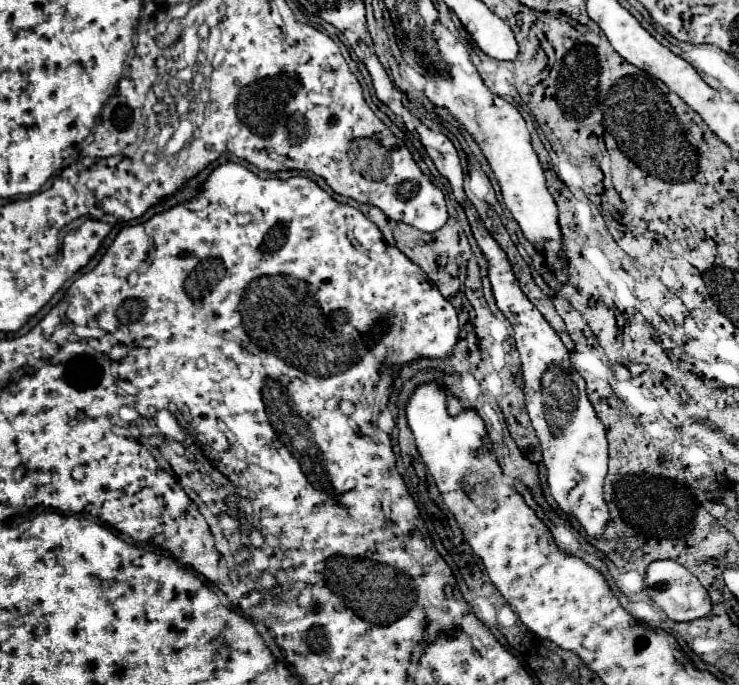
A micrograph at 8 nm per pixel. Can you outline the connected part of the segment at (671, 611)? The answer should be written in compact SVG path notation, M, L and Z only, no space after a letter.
M656 560L646 570L646 592L654 600L656 606L660 606L670 620L676 622L690 622L696 618L702 618L710 612L710 596L704 590L704 586L694 578L692 572L688 572L684 566L676 564L674 560Z

